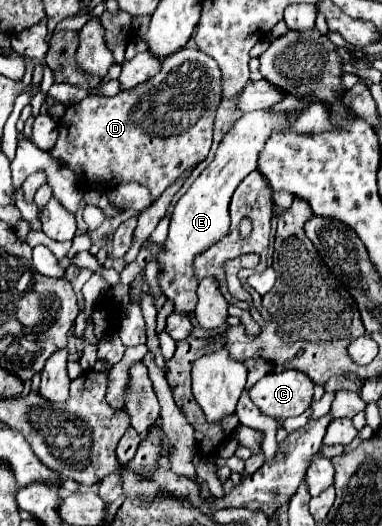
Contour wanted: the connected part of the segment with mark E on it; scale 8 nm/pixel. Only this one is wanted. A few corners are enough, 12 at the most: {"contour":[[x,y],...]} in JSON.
{"contour":[[324,101],[244,113],[178,199],[160,255],[174,311],[194,311],[192,259],[228,233],[230,197],[272,133],[334,131]]}

